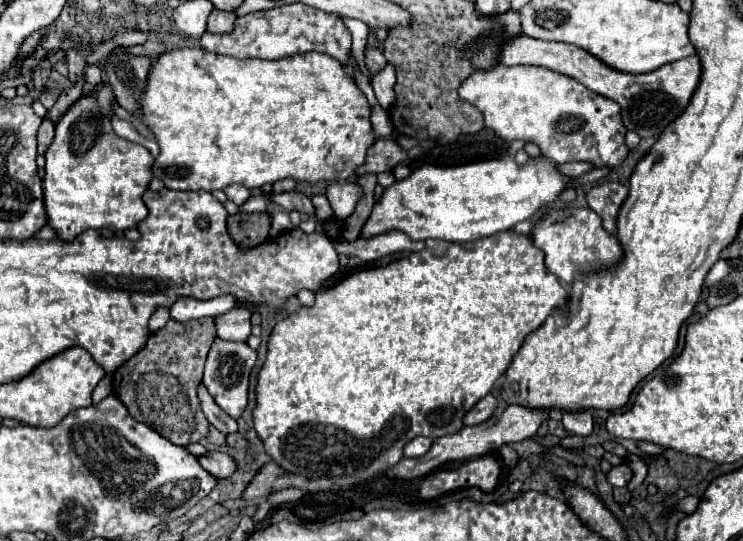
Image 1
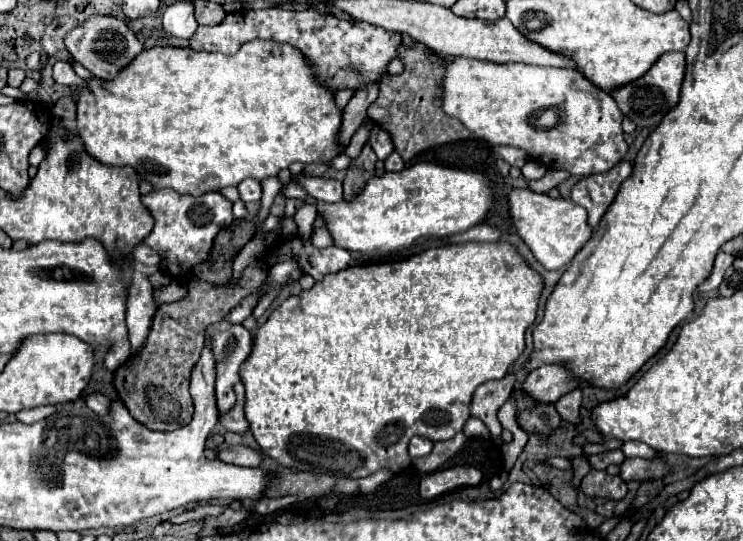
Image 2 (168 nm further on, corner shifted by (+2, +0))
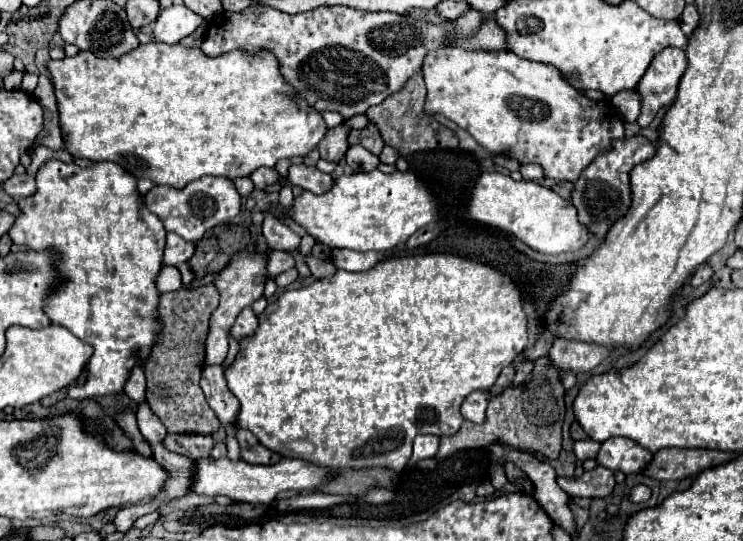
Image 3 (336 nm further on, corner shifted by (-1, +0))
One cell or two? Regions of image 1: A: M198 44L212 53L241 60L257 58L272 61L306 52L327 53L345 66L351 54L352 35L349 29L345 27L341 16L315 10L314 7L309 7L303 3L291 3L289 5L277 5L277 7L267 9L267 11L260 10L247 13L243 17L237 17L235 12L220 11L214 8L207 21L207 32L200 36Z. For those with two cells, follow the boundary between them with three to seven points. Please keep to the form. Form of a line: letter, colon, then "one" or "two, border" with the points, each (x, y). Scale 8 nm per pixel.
A: two, border (237, 17), (234, 21), (233, 29), (229, 32), (207, 32)

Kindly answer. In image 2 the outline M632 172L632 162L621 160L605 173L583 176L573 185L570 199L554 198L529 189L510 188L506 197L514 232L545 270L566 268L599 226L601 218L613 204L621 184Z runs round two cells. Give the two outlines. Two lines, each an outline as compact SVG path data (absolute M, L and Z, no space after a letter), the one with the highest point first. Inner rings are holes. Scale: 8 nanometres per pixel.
M621 160L616 166L609 168L609 171L583 176L573 185L570 200L587 210L588 223L594 230L613 204L621 184L632 172L632 162Z
M510 188L506 197L514 232L545 270L566 268L594 232L588 223L587 210L570 199L554 198L522 188Z

